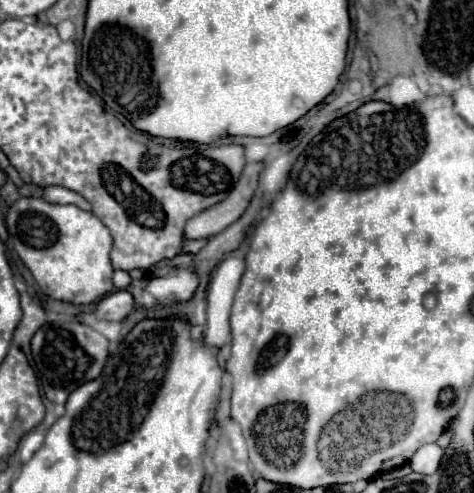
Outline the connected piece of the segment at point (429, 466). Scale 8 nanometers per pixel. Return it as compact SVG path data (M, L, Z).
M425 444L409 460L409 466L413 468L413 472L419 472L419 474L435 474L441 458L443 458L443 448L441 446Z

